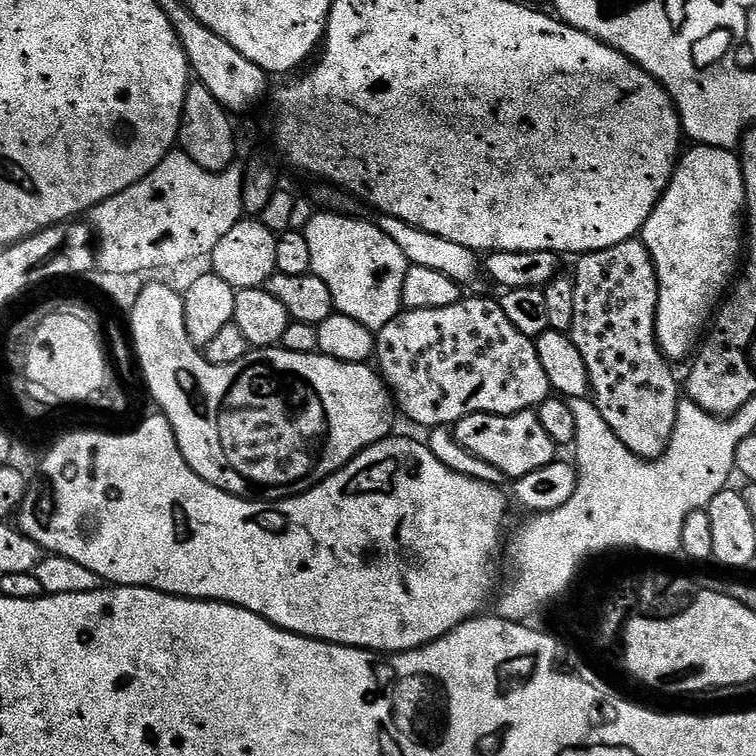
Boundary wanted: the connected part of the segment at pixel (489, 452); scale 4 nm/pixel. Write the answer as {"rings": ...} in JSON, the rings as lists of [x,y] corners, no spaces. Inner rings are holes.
{"rings":[[[535,411],[515,412],[513,416],[470,414],[454,426],[456,440],[472,456],[484,464],[497,468],[504,476],[519,478],[534,474],[546,466],[557,463],[558,445],[536,416]]]}

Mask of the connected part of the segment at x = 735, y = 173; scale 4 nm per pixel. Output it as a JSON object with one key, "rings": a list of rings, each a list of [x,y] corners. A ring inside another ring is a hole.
{"rings":[[[692,146],[687,152],[688,149],[679,157],[672,178],[668,181],[668,189],[644,223],[642,233],[660,282],[660,298],[656,307],[656,343],[672,362],[684,359],[687,361],[693,355],[702,333],[709,327],[722,297],[729,291],[737,275],[738,265],[742,260],[740,224],[742,228],[742,217],[746,212],[744,173],[737,153],[727,148],[703,146]]]}

